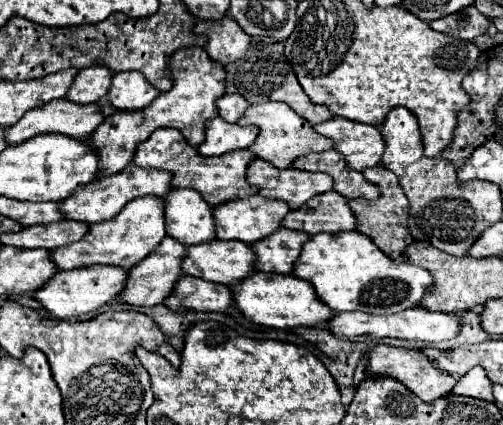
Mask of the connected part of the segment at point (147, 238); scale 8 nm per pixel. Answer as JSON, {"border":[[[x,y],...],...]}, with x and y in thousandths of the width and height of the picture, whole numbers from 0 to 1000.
{"border":[[[312,461],[268,466],[237,499],[237,508],[197,527],[181,527],[165,565],[149,574],[133,574],[125,584],[109,584],[101,612],[121,635],[145,635],[145,631],[181,626],[181,621],[221,621],[221,626],[241,626],[256,635],[268,621],[276,621],[288,602],[296,602],[312,584],[312,574],[332,555],[324,489],[328,489],[324,466],[312,466]]]}

